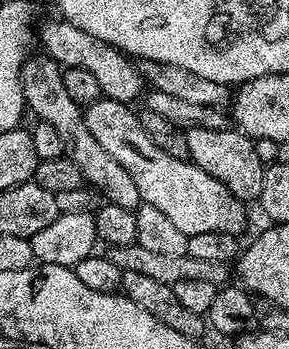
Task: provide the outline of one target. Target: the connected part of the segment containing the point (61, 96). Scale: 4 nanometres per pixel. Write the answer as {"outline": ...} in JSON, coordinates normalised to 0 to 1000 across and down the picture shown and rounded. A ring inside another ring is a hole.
{"outline":[[[135,160],[97,163],[87,175],[80,166],[66,178],[69,246],[83,264],[87,304],[114,309],[138,332],[142,347],[173,352],[173,364],[190,364],[201,372],[201,387],[215,387],[221,401],[225,441],[277,481],[294,521],[336,556],[346,550],[360,562],[356,573],[370,585],[467,602],[471,590],[488,585],[488,570],[464,513],[450,513],[436,479],[422,479],[422,467],[405,467],[339,413],[339,398],[325,398],[325,387],[311,387],[311,375],[298,375],[291,312],[270,295],[256,295],[256,284],[242,284],[242,269],[228,264],[228,249],[215,238],[221,198],[183,163]]]}

